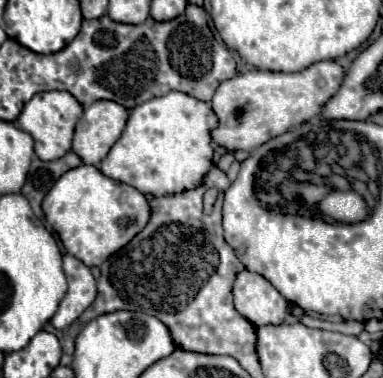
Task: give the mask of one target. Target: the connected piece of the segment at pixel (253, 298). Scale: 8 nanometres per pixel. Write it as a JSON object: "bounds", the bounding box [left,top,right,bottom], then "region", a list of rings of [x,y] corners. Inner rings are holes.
{"bounds":[234,270,288,326],"region":[[[250,270],[236,276],[234,306],[254,326],[280,324],[288,314],[286,298],[264,276]]]}

